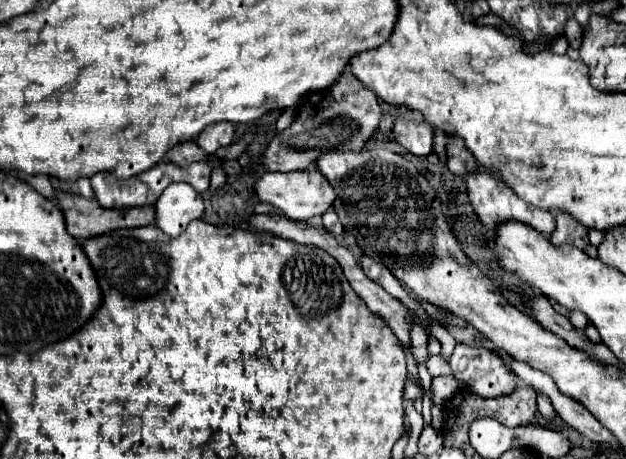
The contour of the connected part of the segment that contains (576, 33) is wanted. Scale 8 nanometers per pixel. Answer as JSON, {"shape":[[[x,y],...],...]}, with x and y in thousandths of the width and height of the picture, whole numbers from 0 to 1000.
{"shape":[[[911,41],[911,46],[904,50],[904,59],[901,59],[901,81],[907,85],[907,94],[911,94],[914,107],[923,107],[923,102],[927,102],[927,89],[930,89],[933,72],[930,72],[930,59],[923,54],[920,41]]]}

